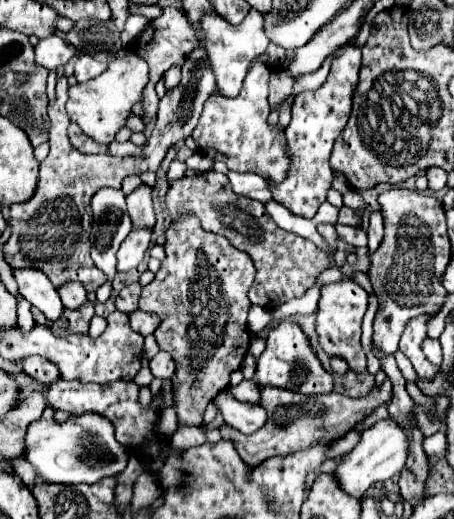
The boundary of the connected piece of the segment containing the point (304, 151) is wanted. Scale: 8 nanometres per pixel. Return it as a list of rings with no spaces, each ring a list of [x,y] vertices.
[[[346,49],[340,57],[332,61],[332,69],[324,85],[320,85],[314,91],[304,91],[296,95],[292,107],[292,121],[286,127],[286,139],[292,155],[292,171],[288,179],[278,187],[270,185],[274,199],[286,205],[296,215],[314,217],[320,203],[326,201],[326,191],[332,185],[332,167],[328,159],[334,141],[338,139],[348,121],[352,107],[352,93],[358,81],[358,69],[360,69],[360,51]]]

